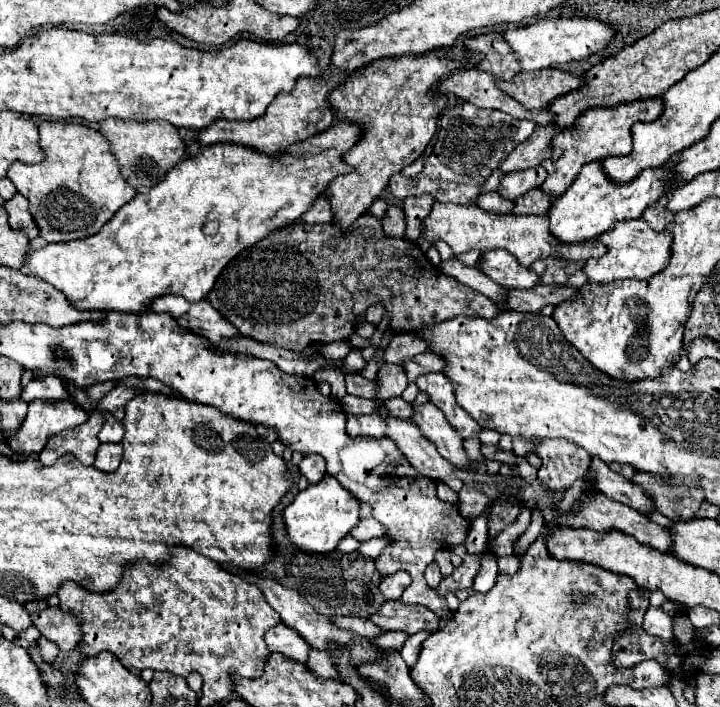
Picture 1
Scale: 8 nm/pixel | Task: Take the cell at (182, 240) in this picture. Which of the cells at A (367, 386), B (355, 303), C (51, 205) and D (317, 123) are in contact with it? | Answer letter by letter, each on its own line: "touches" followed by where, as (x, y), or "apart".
A: apart
B: touches (246, 248)
C: touches (99, 229)
D: touches (264, 152)

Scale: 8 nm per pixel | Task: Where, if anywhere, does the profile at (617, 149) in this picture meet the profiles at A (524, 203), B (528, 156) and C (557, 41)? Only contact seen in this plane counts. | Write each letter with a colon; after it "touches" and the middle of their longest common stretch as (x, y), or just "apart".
A: touches (546, 193)
B: touches (550, 149)
C: apart

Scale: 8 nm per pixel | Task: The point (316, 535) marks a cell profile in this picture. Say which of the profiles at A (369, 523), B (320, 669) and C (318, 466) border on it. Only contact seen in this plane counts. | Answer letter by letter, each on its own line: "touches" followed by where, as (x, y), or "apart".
A: touches (353, 527)
B: apart
C: touches (319, 481)

